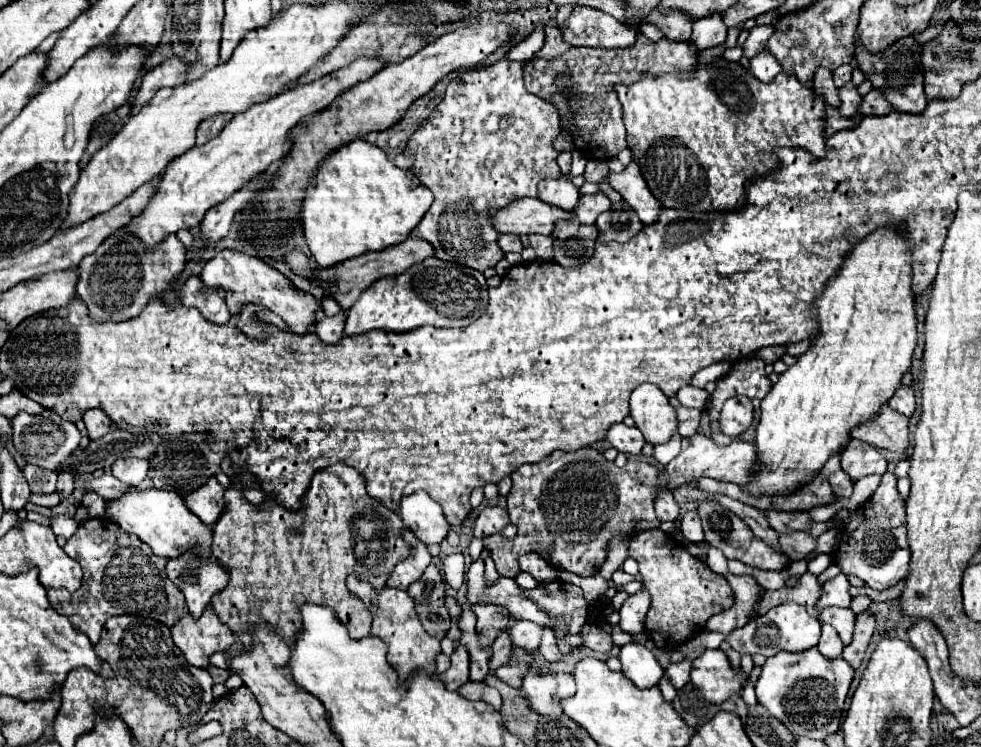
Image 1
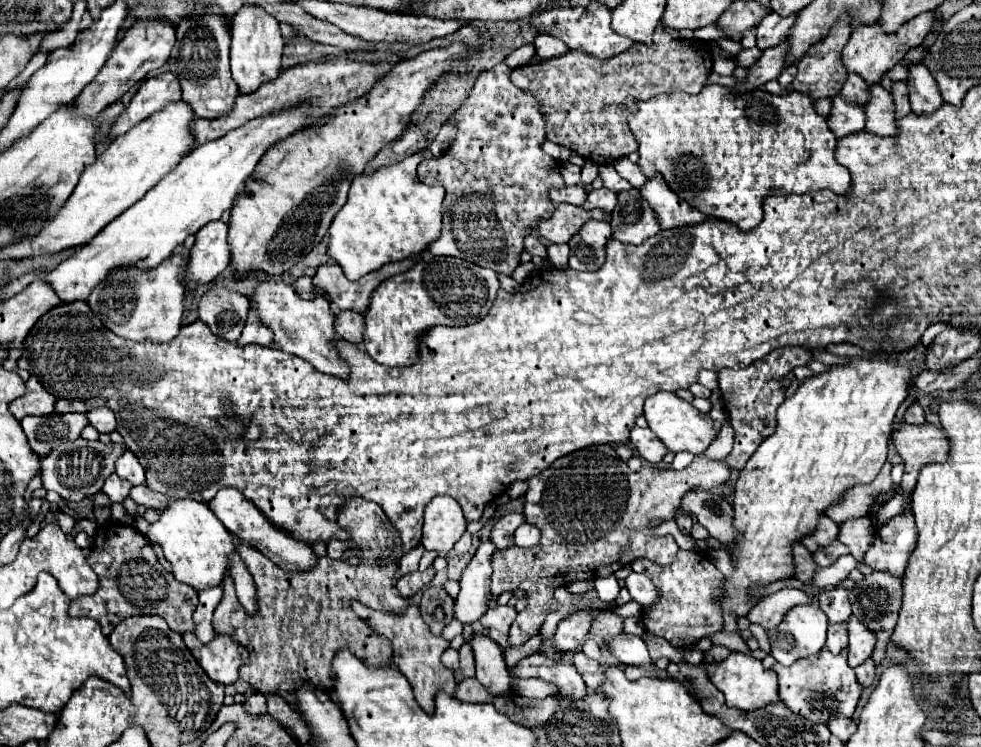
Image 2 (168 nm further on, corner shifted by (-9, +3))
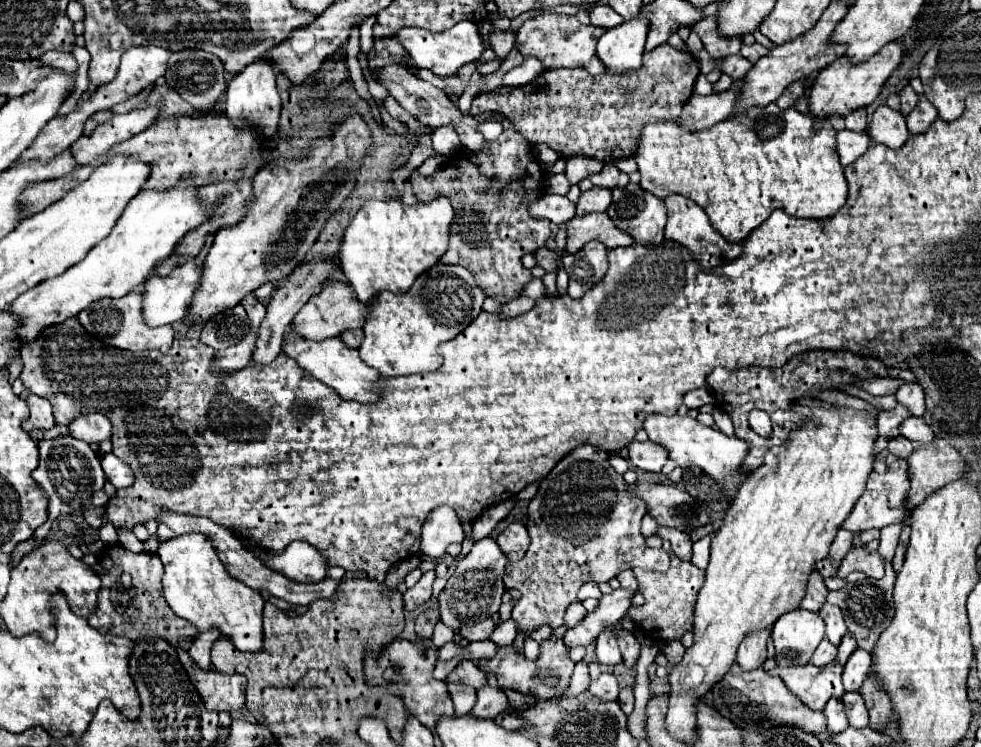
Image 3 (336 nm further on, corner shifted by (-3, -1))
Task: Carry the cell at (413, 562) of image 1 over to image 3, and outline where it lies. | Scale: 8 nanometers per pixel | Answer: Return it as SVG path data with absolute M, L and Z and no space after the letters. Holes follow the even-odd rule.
M426 571L420 577L420 581L412 589L408 589L404 593L404 609L406 611L414 611L416 607L424 605L432 597L432 583L434 583L434 579L436 579L434 571Z

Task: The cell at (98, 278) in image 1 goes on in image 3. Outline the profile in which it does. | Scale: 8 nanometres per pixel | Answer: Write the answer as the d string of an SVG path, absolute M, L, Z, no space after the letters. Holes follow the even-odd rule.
M128 293L120 299L102 299L92 303L88 309L84 309L78 315L80 325L90 333L100 337L104 343L118 347L118 349L128 349L128 351L146 351L146 349L158 349L162 353L168 353L174 341L174 331L172 327L156 327L150 329L144 319L142 319L142 295L140 293Z

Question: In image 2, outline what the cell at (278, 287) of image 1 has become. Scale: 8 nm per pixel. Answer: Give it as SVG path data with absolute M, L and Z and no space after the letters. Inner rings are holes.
M264 279L258 281L252 295L248 295L248 301L250 301L250 309L258 313L262 325L266 325L274 333L276 349L312 363L322 373L344 377L344 379L348 377L348 369L344 361L338 357L338 351L334 351L334 347L330 345L330 339L338 335L334 333L332 307L322 295L316 295L314 299L302 299L290 283Z

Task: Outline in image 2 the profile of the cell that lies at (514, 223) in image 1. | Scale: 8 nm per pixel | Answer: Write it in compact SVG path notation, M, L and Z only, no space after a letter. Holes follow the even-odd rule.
M558 205L552 213L550 219L542 219L538 221L538 225L534 227L534 233L538 233L540 237L552 241L552 243L568 243L568 239L582 227L582 223L586 223L588 219L604 219L608 221L608 213L606 211L586 211L582 207L576 205Z

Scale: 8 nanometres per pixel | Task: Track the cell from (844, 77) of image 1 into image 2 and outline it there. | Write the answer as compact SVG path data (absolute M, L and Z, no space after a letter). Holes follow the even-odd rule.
M850 73L844 87L842 87L842 97L850 99L850 103L866 103L866 81L858 73Z

